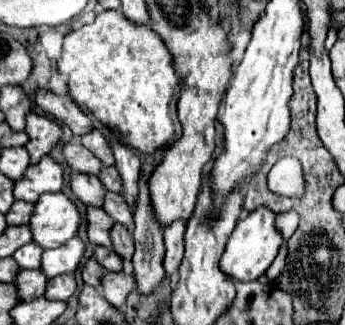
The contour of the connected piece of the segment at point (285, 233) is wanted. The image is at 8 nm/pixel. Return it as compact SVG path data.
M287 211L277 214L276 228L281 237L287 241L287 237L293 235L293 231L297 229L297 223L299 223L299 215L295 211Z

